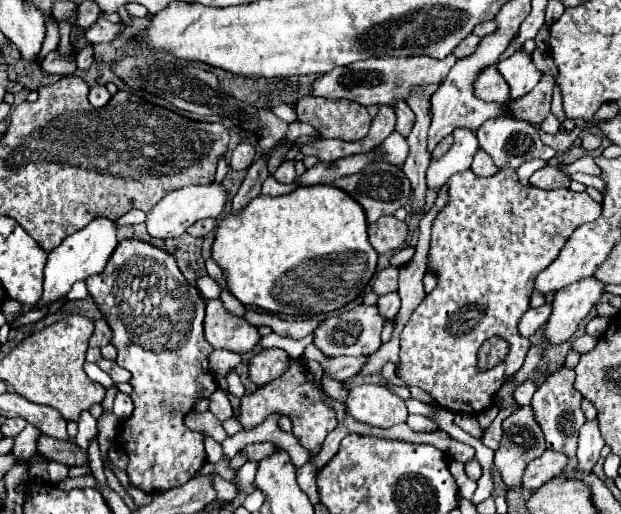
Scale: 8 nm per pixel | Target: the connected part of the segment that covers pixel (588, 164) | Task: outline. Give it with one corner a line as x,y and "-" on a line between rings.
584,156
571,164
562,165
560,166
560,169
568,176
571,176
576,172
585,173
592,176
599,176
600,174
600,168
590,156

